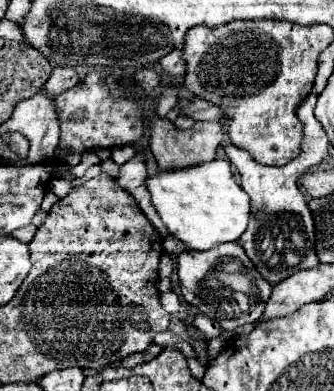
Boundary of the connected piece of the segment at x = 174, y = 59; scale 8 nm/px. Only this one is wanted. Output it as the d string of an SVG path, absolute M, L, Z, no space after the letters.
M176 49L176 51L168 53L166 57L160 59L160 65L162 65L162 69L166 73L170 73L176 79L180 79L184 75L184 67L186 67L186 63L184 63L184 51Z

